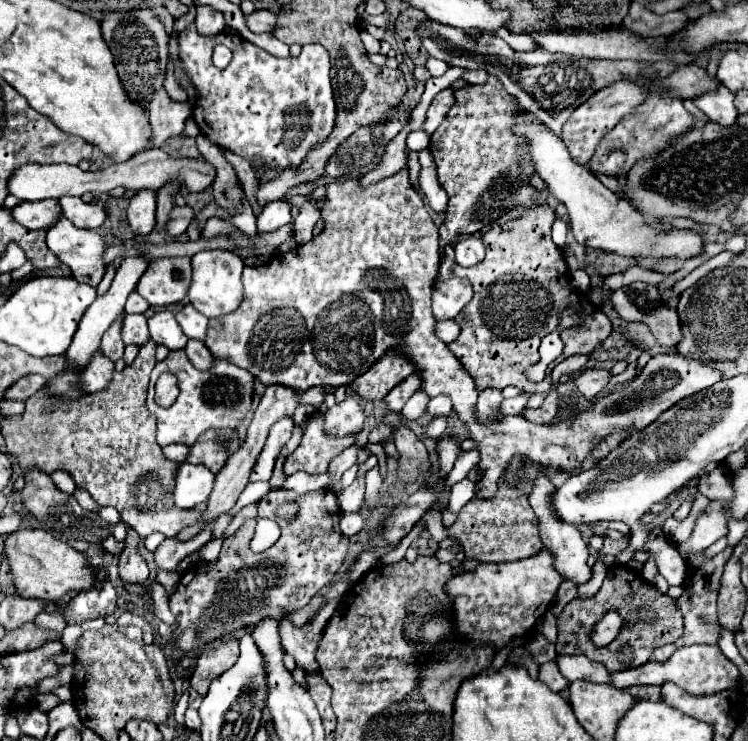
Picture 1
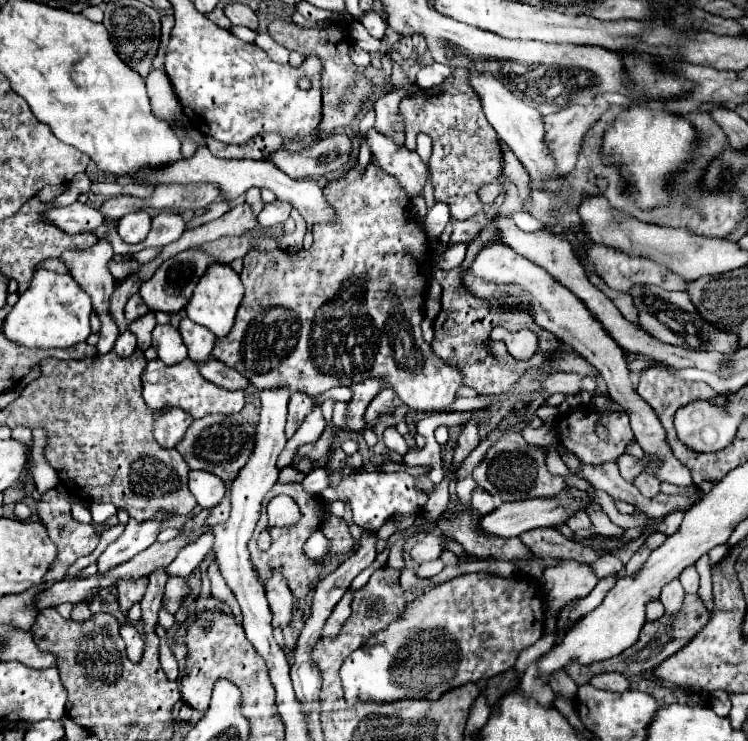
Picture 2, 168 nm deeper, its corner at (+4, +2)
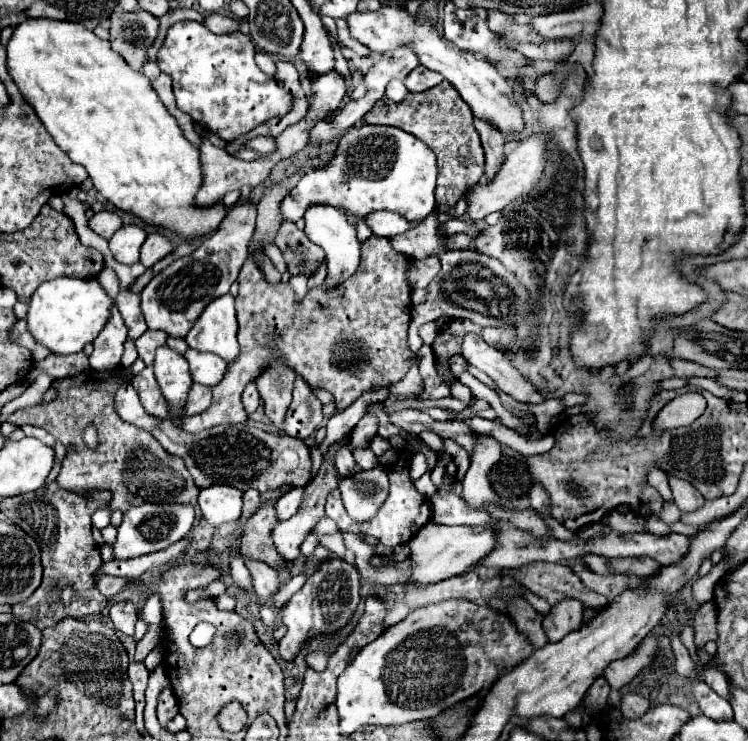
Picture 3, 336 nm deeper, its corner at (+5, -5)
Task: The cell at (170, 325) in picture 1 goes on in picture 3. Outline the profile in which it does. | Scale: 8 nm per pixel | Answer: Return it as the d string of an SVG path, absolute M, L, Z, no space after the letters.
M167 344L159 346L153 368L163 396L173 406L173 410L181 410L185 404L185 392L189 392L193 382L185 356Z

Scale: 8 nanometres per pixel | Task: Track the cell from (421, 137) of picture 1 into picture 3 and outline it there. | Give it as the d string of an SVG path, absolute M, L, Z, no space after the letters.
M361 124L343 134L329 166L313 168L299 180L299 184L281 200L279 212L283 220L297 222L303 218L305 206L321 202L339 210L349 210L357 216L389 210L411 222L419 222L435 210L435 180L435 154L419 138L393 126Z

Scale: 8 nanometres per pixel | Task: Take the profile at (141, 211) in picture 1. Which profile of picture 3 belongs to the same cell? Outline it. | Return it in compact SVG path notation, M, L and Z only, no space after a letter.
M137 224L121 226L109 240L109 248L113 256L123 264L133 264L139 260L139 248L145 242L147 232Z

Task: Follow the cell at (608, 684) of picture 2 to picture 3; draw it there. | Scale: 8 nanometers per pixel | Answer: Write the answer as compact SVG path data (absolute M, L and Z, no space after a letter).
M627 692L621 696L621 712L625 718L639 718L641 714L645 714L645 710L651 708L651 702L645 700L639 694Z

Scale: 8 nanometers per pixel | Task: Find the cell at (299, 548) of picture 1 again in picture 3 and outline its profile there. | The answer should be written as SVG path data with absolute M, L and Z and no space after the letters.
M275 498L263 502L261 508L253 514L253 518L249 518L247 528L245 528L249 538L241 538L241 554L245 558L261 560L269 564L271 568L279 570L279 568L285 568L285 560L275 550L273 540L271 540L271 532L279 524L275 504L277 504Z

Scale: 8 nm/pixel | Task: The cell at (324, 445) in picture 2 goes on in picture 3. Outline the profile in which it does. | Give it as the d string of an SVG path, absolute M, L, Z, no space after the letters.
M163 420L153 436L169 454L185 460L187 470L199 488L227 484L239 490L255 488L259 492L269 492L281 488L283 484L307 486L311 480L311 456L305 442L285 434L271 434L267 432L267 426L259 430L247 424L221 424L197 434L189 434L177 430L169 420Z

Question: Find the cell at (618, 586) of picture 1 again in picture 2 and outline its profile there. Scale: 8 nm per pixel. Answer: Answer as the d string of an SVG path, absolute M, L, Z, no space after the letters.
M686 595L684 599L684 609L678 617L670 619L668 615L664 615L660 621L654 621L654 623L646 623L642 633L640 633L640 639L636 645L632 645L630 649L626 649L624 653L620 653L618 657L612 657L608 661L600 661L600 663L594 663L594 665L588 665L588 667L582 667L582 665L570 665L566 667L566 673L570 675L570 679L576 683L576 685L586 685L590 683L592 677L600 675L600 673L610 673L610 671L618 671L622 673L624 677L632 677L632 675L638 675L642 671L652 671L656 669L664 659L668 659L670 655L674 655L676 651L680 651L686 643L690 643L690 639L694 639L694 635L698 635L698 631L702 631L702 627L708 623L710 619L710 613L704 609L702 601L698 595Z

